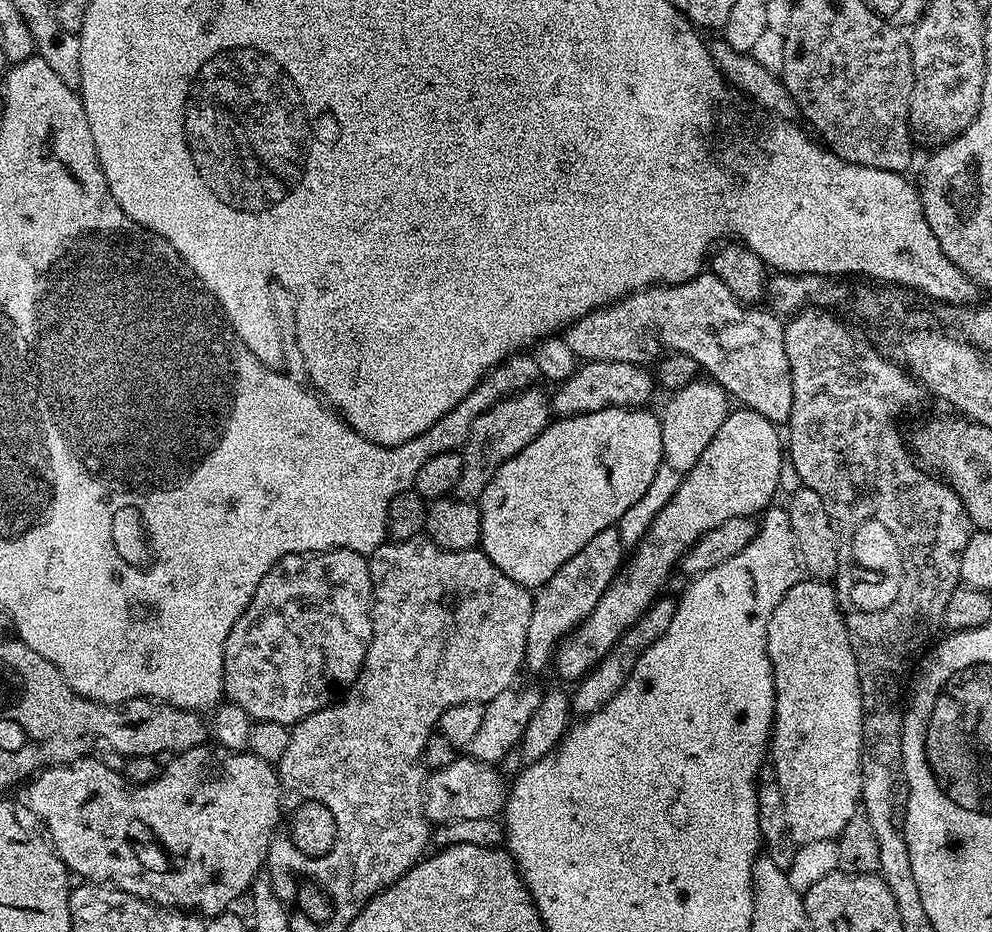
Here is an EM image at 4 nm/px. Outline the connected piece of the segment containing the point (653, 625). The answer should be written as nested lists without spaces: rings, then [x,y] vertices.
[[[664,594],[653,600],[652,605],[620,635],[614,647],[593,666],[583,680],[575,685],[576,690],[571,693],[570,699],[571,709],[577,715],[593,714],[616,693],[617,688],[628,677],[628,672],[634,670],[640,655],[650,646],[654,646],[654,642],[658,642],[658,638],[662,638],[662,634],[666,634],[666,630],[670,630],[670,622],[674,622],[677,603],[678,600],[675,595],[672,597]]]

